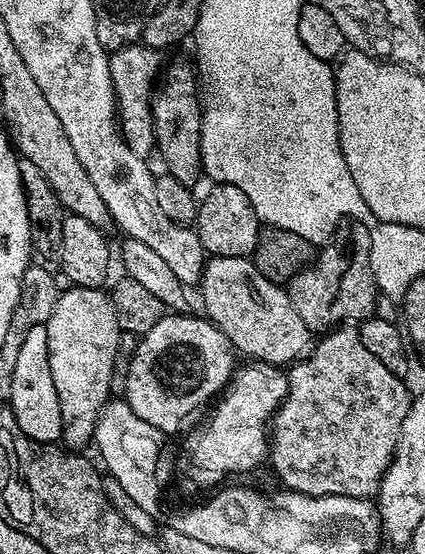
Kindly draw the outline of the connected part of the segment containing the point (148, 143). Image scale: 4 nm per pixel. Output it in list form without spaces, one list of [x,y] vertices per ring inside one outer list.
[[[141,43],[125,45],[123,49],[113,50],[109,54],[114,104],[118,110],[118,131],[124,139],[124,143],[128,143],[128,147],[132,147],[132,151],[136,151],[136,155],[140,155],[144,159],[149,158],[149,153],[153,154],[156,149],[150,102],[152,86],[160,73],[158,57],[159,54],[155,50],[149,49],[147,45]]]

